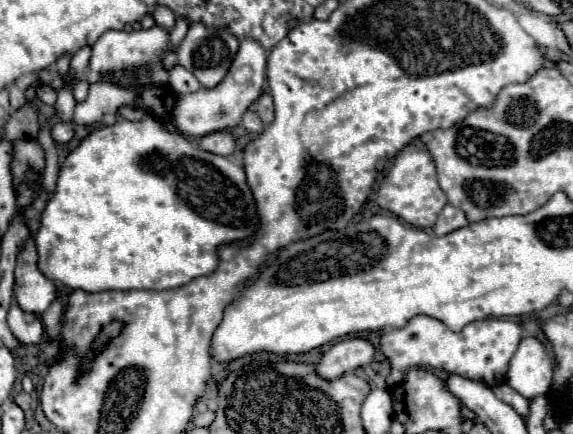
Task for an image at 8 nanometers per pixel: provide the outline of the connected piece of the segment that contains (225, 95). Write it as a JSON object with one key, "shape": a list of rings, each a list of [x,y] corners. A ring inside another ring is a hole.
{"shape":[[[242,38],[236,58],[232,60],[232,66],[228,74],[224,76],[224,82],[216,86],[216,90],[196,90],[192,94],[180,94],[176,98],[176,104],[172,108],[174,122],[178,126],[178,132],[184,136],[206,136],[220,130],[232,130],[242,124],[242,114],[250,108],[250,104],[262,94],[264,86],[264,74],[266,74],[266,50],[256,42],[254,38]]]}

